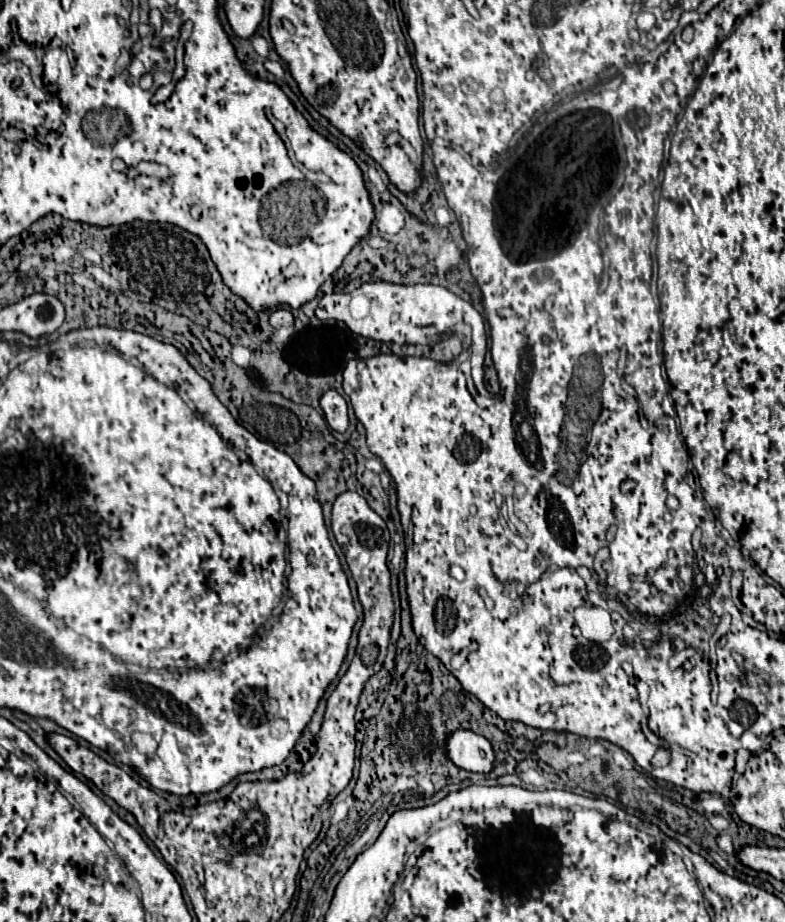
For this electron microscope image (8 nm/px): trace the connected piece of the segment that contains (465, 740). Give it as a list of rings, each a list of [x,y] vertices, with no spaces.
[[[458,729],[446,739],[444,747],[446,747],[446,759],[460,769],[474,773],[488,773],[494,767],[492,745],[482,735]]]

